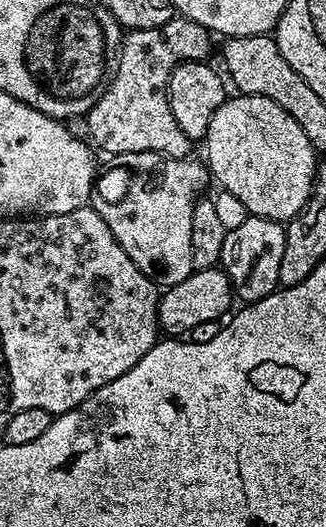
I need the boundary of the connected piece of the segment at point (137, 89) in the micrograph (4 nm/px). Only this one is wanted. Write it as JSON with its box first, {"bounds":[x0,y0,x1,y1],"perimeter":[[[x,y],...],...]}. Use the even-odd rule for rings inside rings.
{"bounds":[86,18,212,158],"perimeter":[[[174,18],[157,29],[137,29],[128,31],[123,37],[123,45],[119,51],[119,64],[115,68],[115,75],[111,77],[107,89],[91,109],[87,111],[86,135],[96,149],[111,152],[112,157],[120,156],[126,152],[156,152],[169,158],[187,158],[192,155],[193,142],[177,126],[177,118],[173,118],[173,110],[169,106],[167,87],[173,70],[184,60],[208,59],[211,52],[212,33],[192,20]]]}

